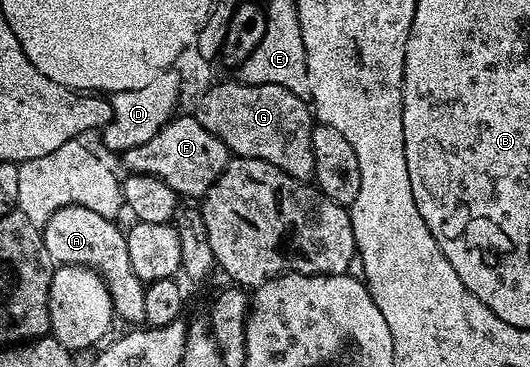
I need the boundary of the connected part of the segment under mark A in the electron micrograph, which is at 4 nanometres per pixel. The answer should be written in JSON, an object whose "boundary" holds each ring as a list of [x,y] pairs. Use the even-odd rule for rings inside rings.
{"boundary":[[[68,206],[59,208],[39,230],[39,246],[45,249],[47,257],[57,266],[88,266],[97,271],[105,282],[107,292],[113,301],[113,313],[125,324],[145,322],[143,302],[146,283],[135,276],[131,268],[131,256],[127,256],[126,231],[117,227],[118,223],[111,218],[91,212],[91,208]]]}

